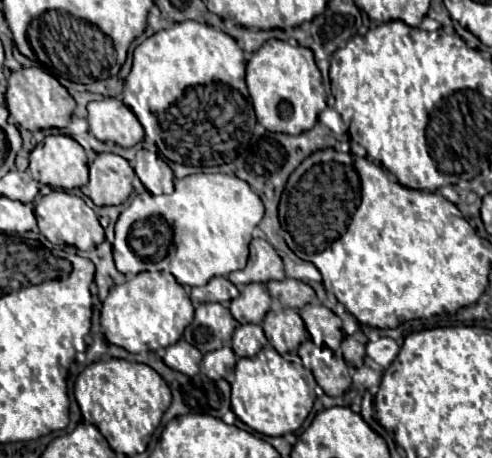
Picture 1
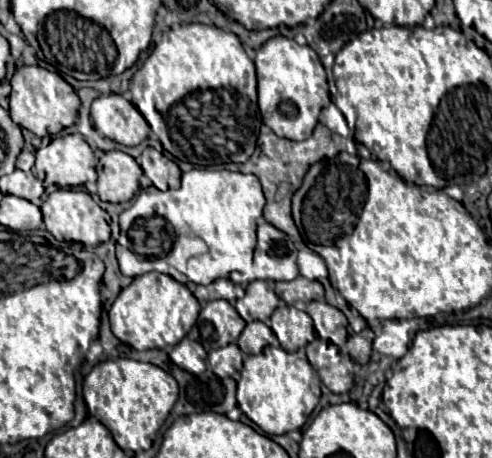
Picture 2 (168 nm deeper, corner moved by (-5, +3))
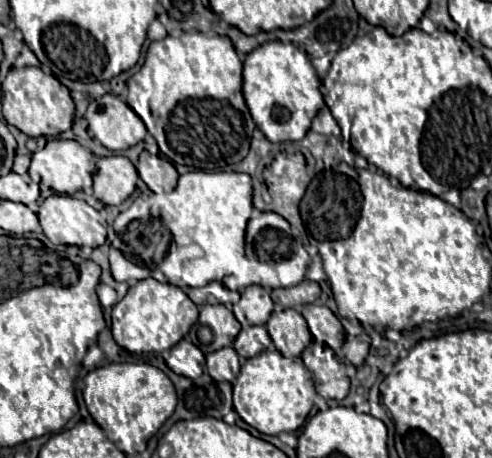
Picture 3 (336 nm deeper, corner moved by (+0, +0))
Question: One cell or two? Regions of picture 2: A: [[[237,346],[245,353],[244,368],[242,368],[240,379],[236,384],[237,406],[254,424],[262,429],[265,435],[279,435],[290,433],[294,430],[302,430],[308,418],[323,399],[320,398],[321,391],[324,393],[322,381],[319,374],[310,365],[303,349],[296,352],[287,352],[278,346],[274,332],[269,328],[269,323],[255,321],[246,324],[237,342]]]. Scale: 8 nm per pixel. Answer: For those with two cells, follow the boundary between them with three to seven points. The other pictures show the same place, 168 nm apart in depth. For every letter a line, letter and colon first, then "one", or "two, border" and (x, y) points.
A: two, border (277, 346), (274, 344), (266, 345), (258, 353), (245, 355)

